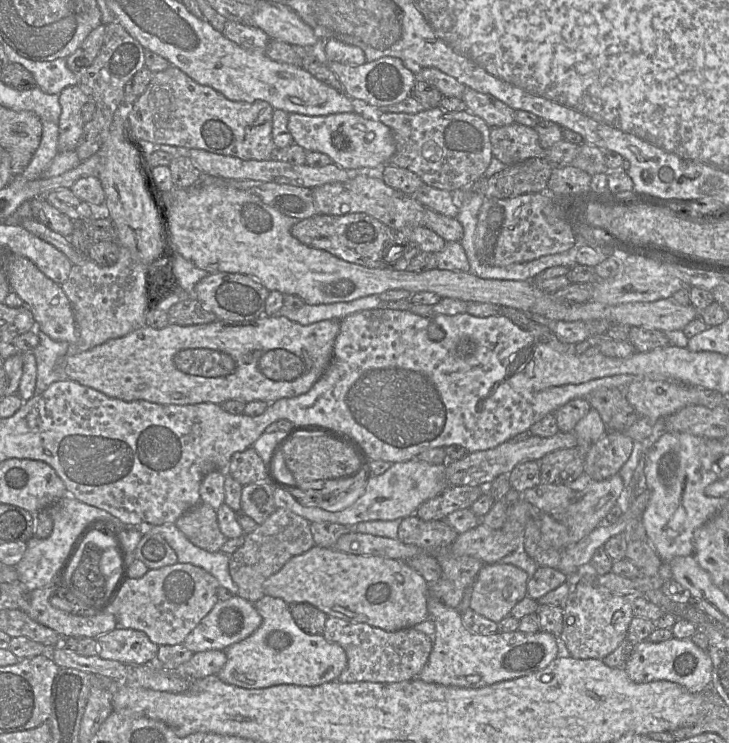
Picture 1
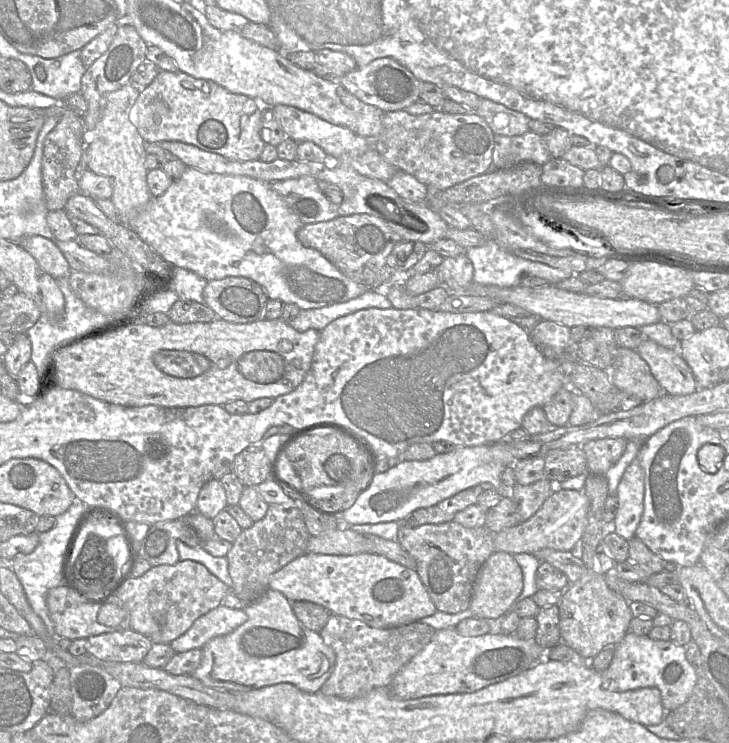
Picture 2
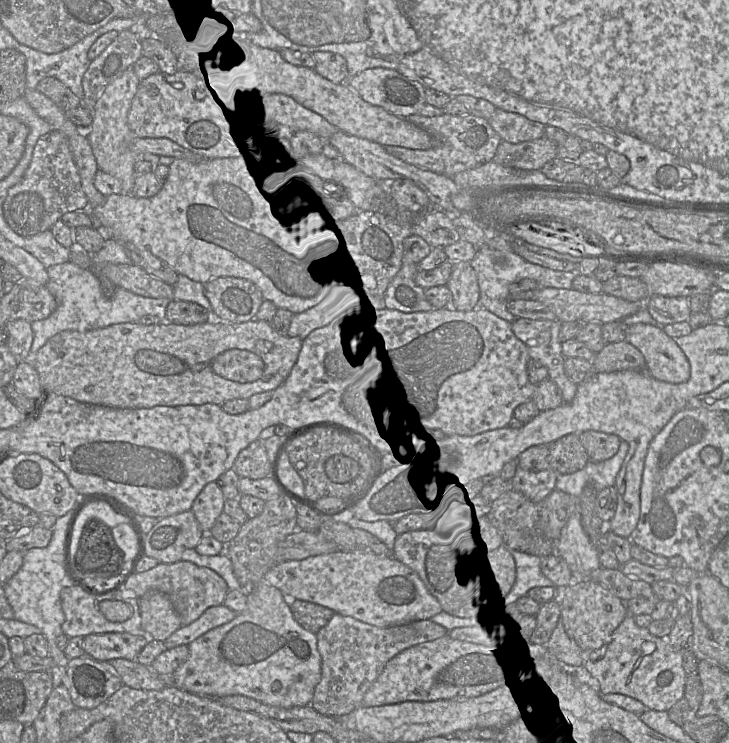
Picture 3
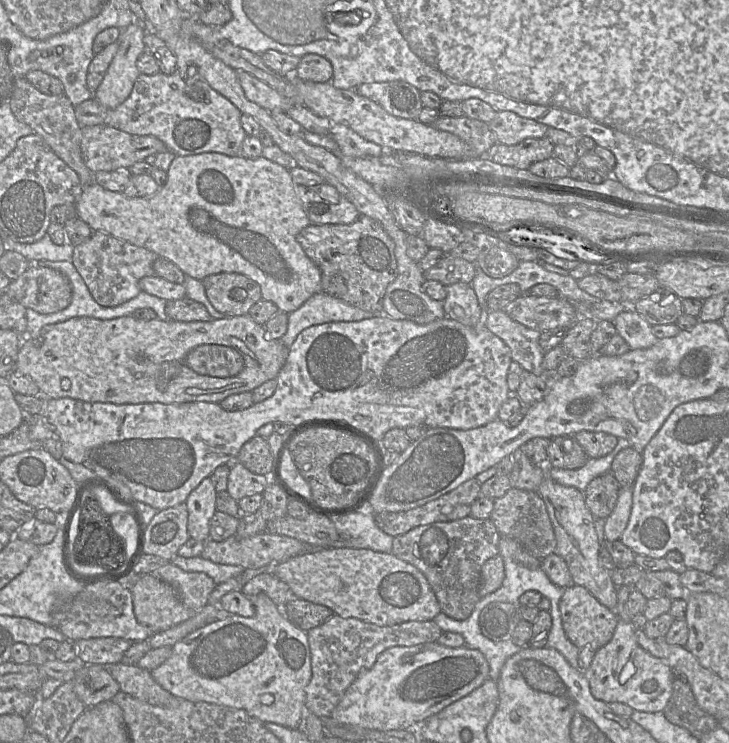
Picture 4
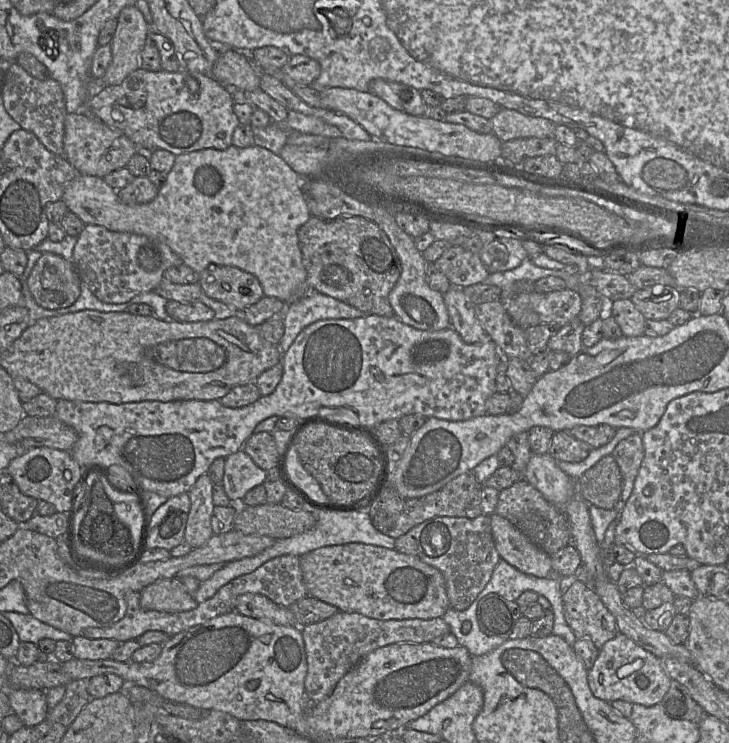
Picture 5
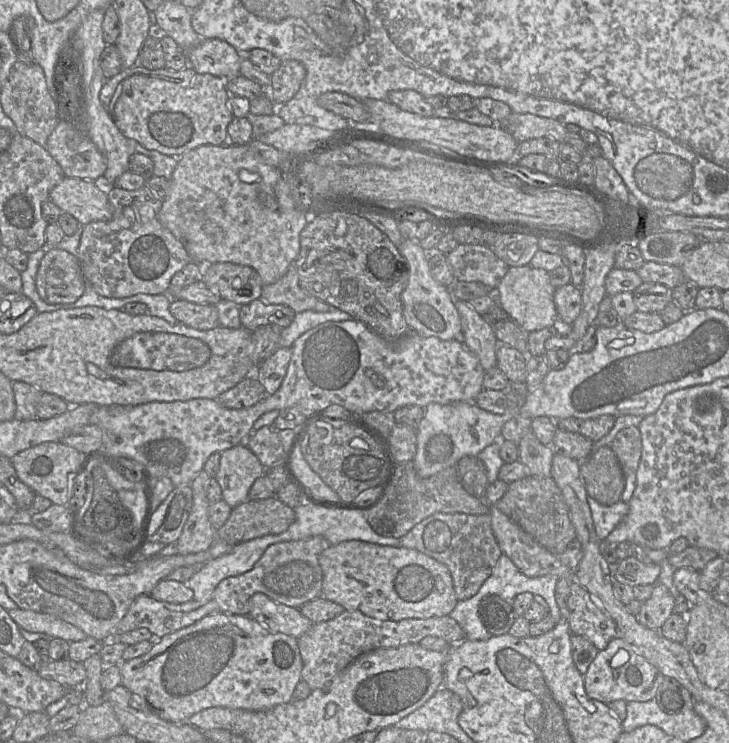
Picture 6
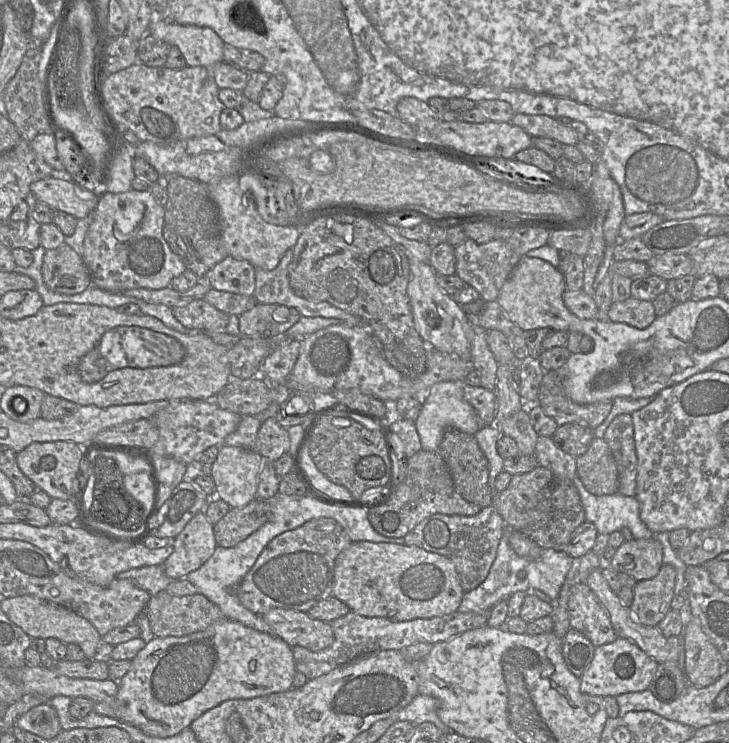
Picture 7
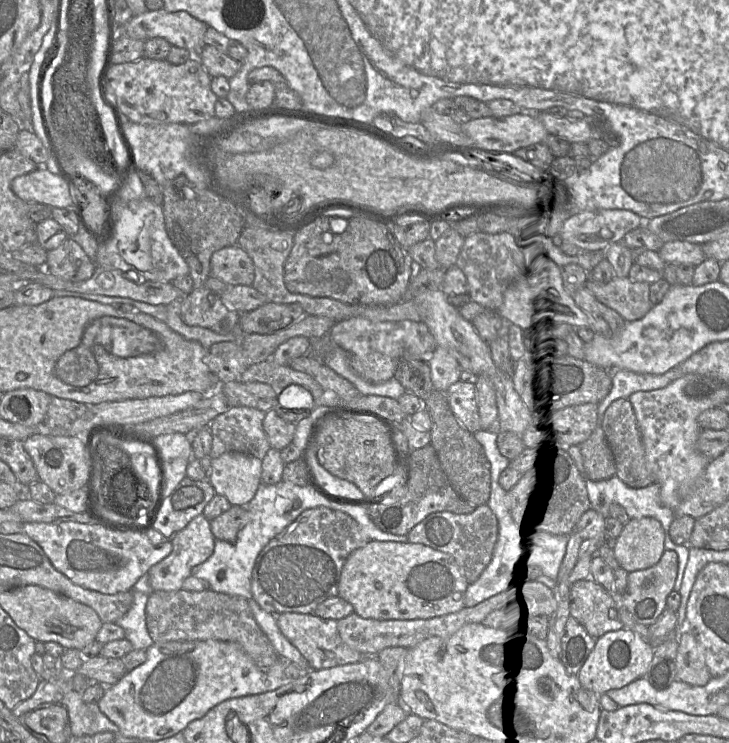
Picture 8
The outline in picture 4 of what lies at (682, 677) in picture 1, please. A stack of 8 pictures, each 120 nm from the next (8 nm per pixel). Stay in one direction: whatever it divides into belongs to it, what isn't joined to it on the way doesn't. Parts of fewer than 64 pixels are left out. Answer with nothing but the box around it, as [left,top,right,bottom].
[583,585,676,712]

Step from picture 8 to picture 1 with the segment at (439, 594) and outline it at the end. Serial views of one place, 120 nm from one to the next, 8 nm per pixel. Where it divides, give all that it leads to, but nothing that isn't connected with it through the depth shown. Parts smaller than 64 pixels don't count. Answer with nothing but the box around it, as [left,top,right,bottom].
[263,545,429,631]

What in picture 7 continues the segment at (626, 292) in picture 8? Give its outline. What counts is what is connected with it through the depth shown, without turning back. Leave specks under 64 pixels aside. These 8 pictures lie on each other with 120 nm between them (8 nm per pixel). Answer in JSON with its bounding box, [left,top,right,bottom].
[608,297,657,329]

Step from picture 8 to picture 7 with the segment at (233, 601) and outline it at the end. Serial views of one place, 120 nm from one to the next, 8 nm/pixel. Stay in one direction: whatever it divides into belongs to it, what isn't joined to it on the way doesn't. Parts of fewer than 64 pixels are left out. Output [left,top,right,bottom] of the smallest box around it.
[142,590,226,638]

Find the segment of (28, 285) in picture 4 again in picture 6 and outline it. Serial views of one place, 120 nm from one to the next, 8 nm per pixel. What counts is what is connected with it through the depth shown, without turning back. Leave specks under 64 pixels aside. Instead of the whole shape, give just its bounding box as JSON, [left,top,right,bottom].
[36,248,87,304]

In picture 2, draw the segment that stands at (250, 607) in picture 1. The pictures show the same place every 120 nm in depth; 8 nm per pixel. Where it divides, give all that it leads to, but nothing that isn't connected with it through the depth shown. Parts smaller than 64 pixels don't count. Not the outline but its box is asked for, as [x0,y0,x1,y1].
[169,605,247,653]

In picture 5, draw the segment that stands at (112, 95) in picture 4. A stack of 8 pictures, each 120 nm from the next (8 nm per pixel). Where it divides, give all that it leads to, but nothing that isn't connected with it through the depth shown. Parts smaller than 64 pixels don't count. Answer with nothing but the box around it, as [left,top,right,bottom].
[101,5,151,86]

